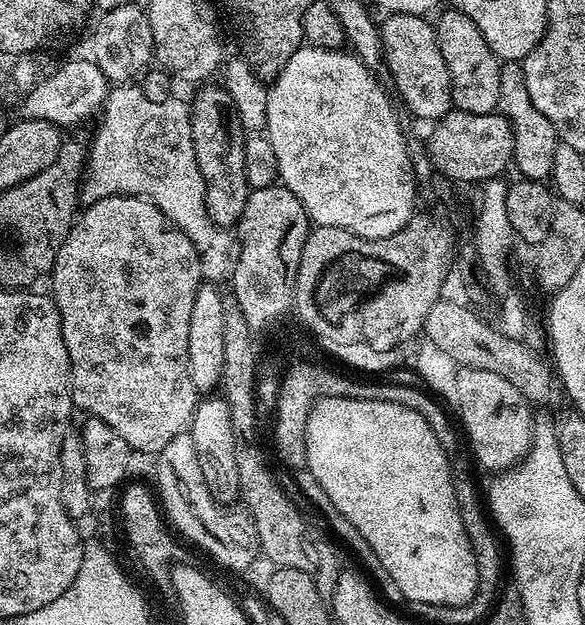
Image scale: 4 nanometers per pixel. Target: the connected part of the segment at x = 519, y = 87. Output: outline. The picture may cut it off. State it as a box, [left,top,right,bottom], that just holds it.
[496,60,559,181]

